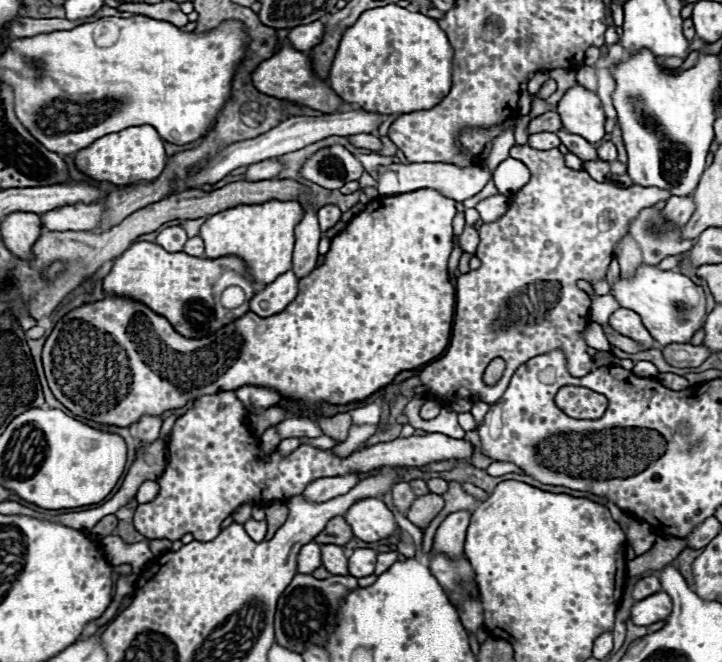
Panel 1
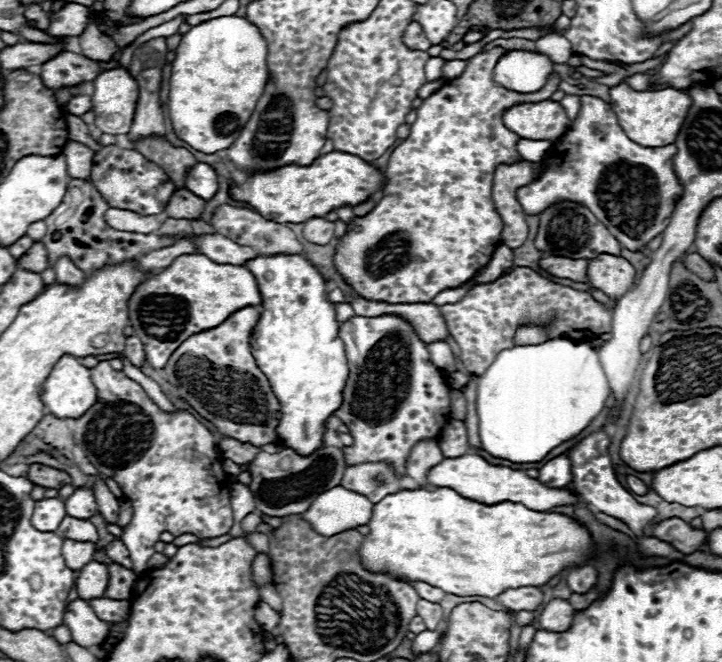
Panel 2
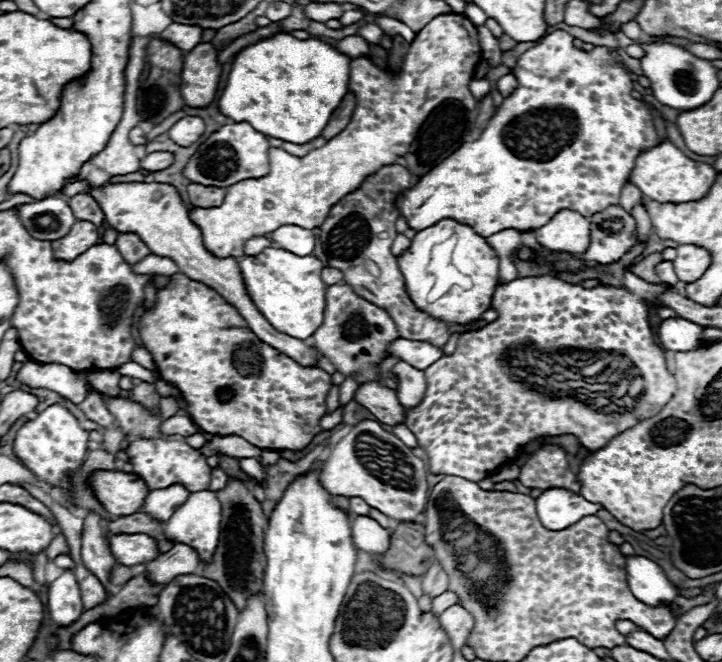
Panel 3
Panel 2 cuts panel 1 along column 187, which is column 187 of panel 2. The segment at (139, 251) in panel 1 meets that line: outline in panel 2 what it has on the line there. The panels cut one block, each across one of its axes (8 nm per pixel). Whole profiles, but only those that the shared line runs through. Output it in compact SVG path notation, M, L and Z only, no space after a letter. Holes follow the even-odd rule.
M182 254L168 268L152 274L134 290L128 300L128 318L144 344L146 360L154 368L164 368L170 354L188 336L222 324L238 308L256 306L260 302L256 278L248 268L216 264L202 254Z

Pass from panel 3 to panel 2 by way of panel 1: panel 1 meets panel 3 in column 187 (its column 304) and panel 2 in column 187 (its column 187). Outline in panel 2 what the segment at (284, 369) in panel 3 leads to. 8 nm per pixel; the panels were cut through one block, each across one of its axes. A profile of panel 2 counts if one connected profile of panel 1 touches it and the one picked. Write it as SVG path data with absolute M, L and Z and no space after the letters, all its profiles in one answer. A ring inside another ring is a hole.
M260 306L240 308L220 326L186 338L162 368L166 380L178 390L180 398L186 400L202 418L212 422L224 436L240 442L250 442L254 446L276 442L276 428L282 418L280 402L252 356L250 334L252 326L258 322L260 312ZM224 368L236 368L236 380L222 380Z

